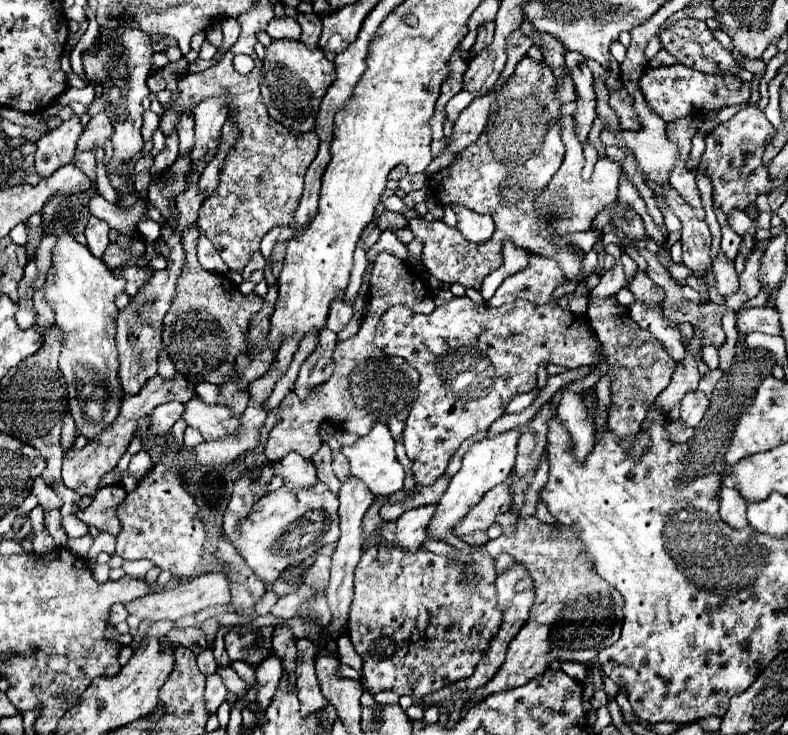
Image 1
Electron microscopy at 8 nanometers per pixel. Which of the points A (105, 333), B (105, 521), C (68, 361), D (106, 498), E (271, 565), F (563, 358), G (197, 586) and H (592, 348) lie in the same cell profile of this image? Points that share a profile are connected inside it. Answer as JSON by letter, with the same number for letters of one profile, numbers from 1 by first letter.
{"A":1,"B":2,"C":1,"D":2,"E":3,"F":4,"G":5,"H":4}

